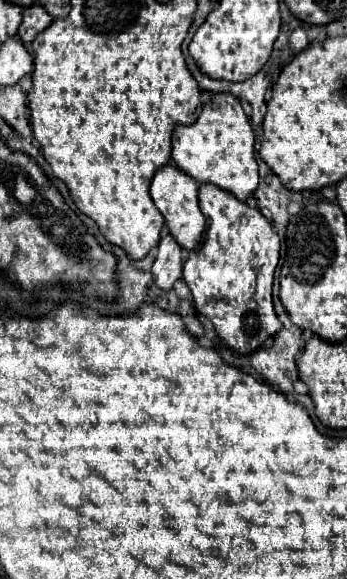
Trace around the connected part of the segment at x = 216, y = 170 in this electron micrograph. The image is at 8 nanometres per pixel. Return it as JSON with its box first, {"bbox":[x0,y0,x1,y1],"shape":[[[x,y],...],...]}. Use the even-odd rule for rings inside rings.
{"bbox":[173,93,259,201],"shape":[[[229,93],[211,95],[211,101],[203,105],[203,111],[193,125],[175,127],[173,161],[177,169],[197,183],[213,183],[235,195],[239,201],[247,201],[257,189],[259,173],[255,161],[255,135],[239,99]]]}

